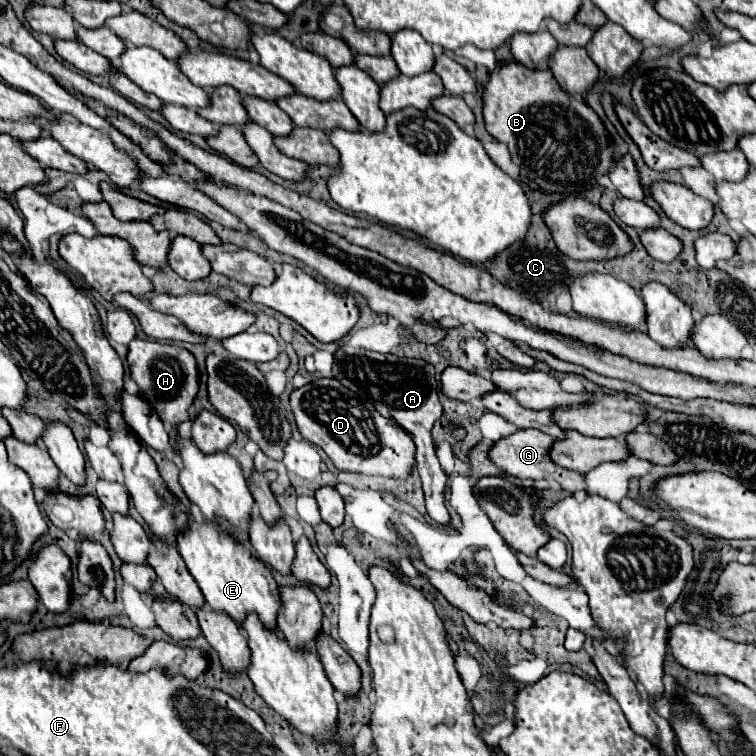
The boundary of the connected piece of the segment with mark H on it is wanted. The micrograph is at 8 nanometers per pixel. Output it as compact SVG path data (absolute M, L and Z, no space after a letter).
M132 339L128 345L128 365L130 365L130 375L140 387L142 397L158 413L162 423L178 425L182 421L190 421L188 407L192 405L198 393L198 369L196 369L196 359L190 351L170 343Z

